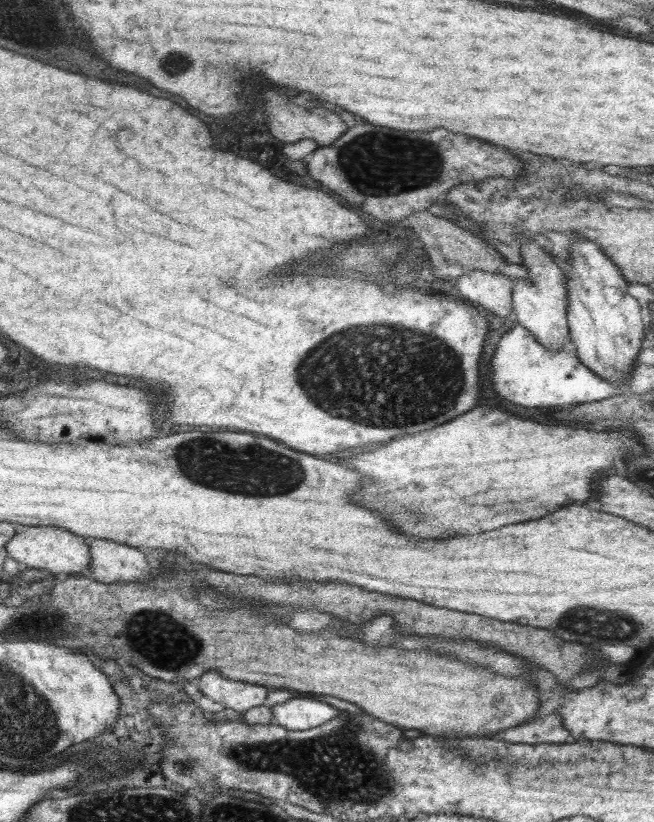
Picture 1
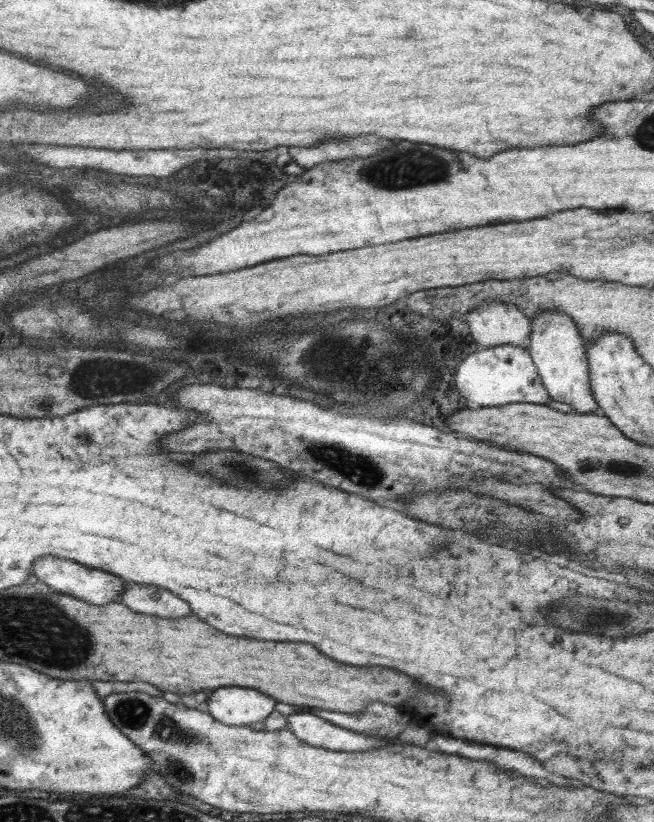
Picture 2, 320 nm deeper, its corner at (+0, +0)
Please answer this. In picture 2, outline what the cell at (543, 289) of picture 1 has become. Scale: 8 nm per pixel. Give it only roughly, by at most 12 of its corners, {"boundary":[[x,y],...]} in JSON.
{"boundary":[[567,314],[532,318],[528,352],[550,398],[599,412],[585,340]]}

